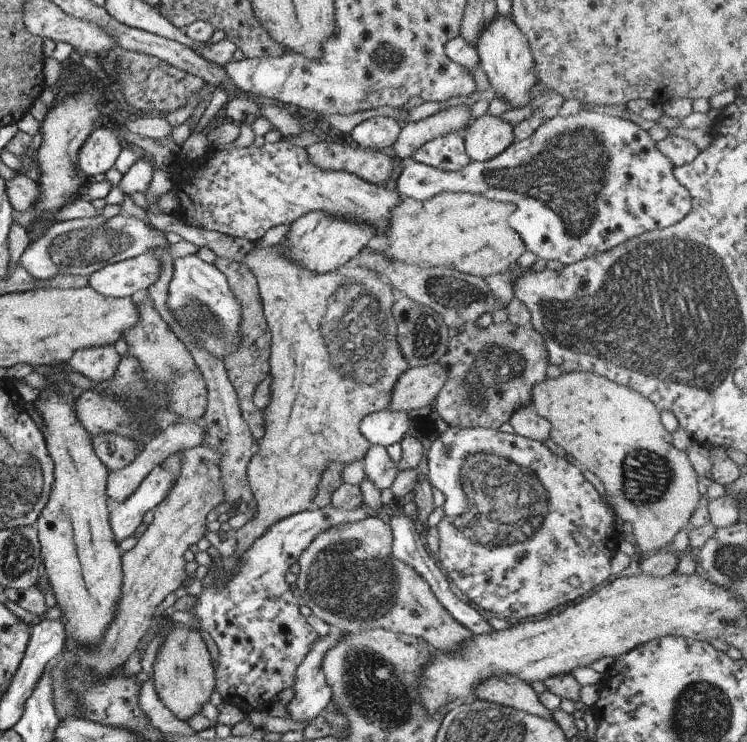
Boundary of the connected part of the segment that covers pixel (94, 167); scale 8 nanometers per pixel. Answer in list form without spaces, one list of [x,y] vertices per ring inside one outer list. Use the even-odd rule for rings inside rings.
[[[96,126],[77,152],[77,171],[91,180],[95,174],[103,174],[114,165],[123,147],[110,126]]]

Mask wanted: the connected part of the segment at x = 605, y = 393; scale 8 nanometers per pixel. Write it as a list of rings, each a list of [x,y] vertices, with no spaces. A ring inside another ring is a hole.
[[[573,371],[567,373],[560,373],[556,378],[546,378],[543,382],[535,384],[531,388],[531,404],[537,414],[550,422],[550,437],[559,446],[561,446],[568,455],[568,458],[572,462],[576,462],[582,469],[587,469],[593,476],[597,476],[597,480],[604,486],[604,491],[609,494],[609,505],[615,516],[620,518],[622,522],[627,522],[631,526],[631,536],[635,538],[634,543],[637,549],[641,552],[645,550],[658,551],[661,548],[669,547],[673,536],[679,532],[679,530],[685,530],[691,527],[689,523],[689,516],[697,507],[697,501],[700,499],[700,494],[697,491],[697,475],[693,471],[693,468],[687,460],[687,453],[677,450],[672,445],[671,433],[667,432],[663,428],[660,420],[660,411],[657,410],[656,406],[645,396],[639,394],[631,388],[625,388],[624,385],[617,384],[613,380],[607,380],[603,376],[599,376],[596,373]]]

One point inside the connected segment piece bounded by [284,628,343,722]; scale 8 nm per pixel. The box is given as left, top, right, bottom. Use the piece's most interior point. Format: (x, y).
(311, 695)

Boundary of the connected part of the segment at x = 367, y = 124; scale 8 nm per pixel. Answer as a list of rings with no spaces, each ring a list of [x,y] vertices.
[[[384,116],[361,121],[351,131],[351,140],[362,149],[382,149],[397,140],[401,123]]]

